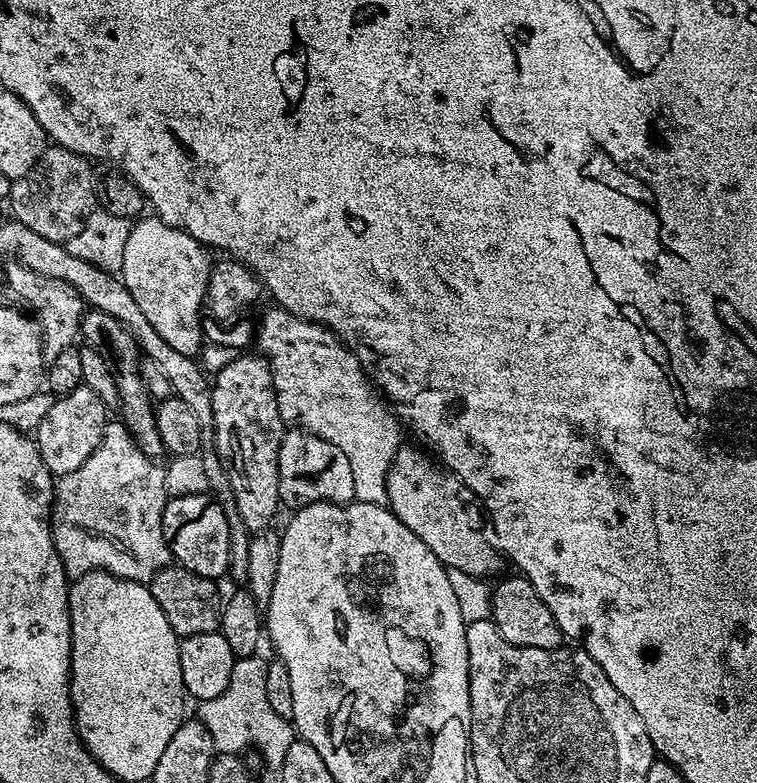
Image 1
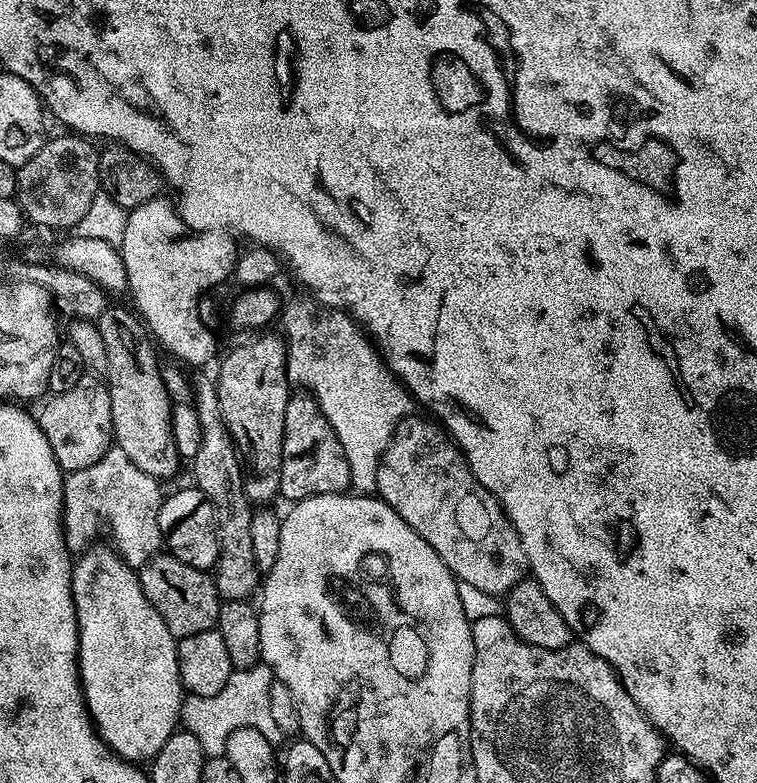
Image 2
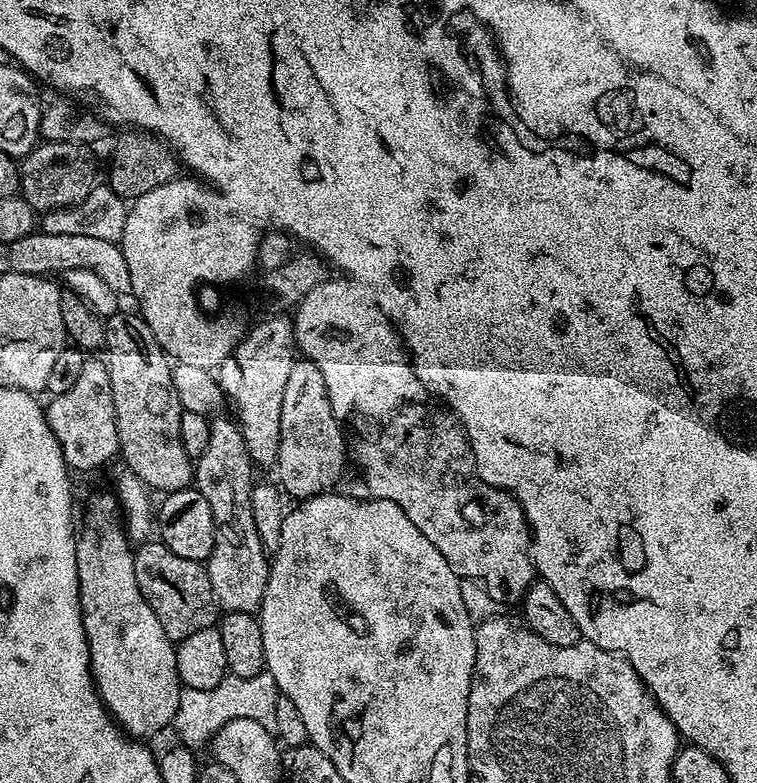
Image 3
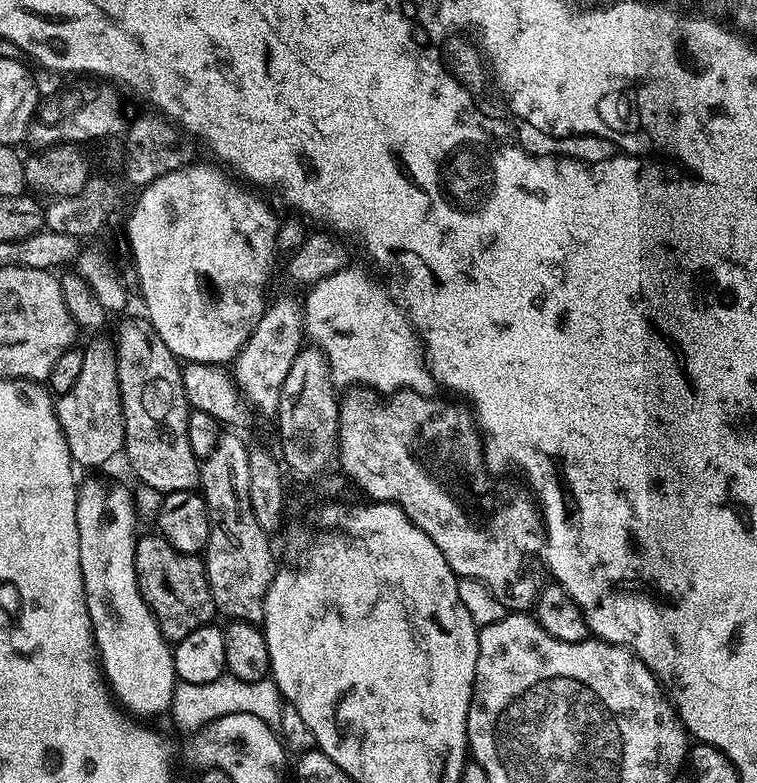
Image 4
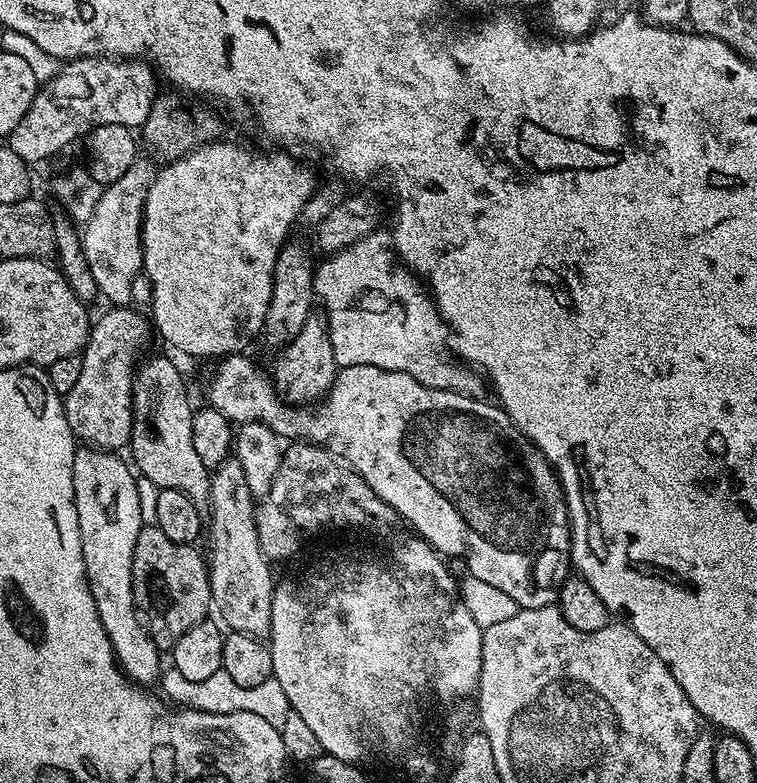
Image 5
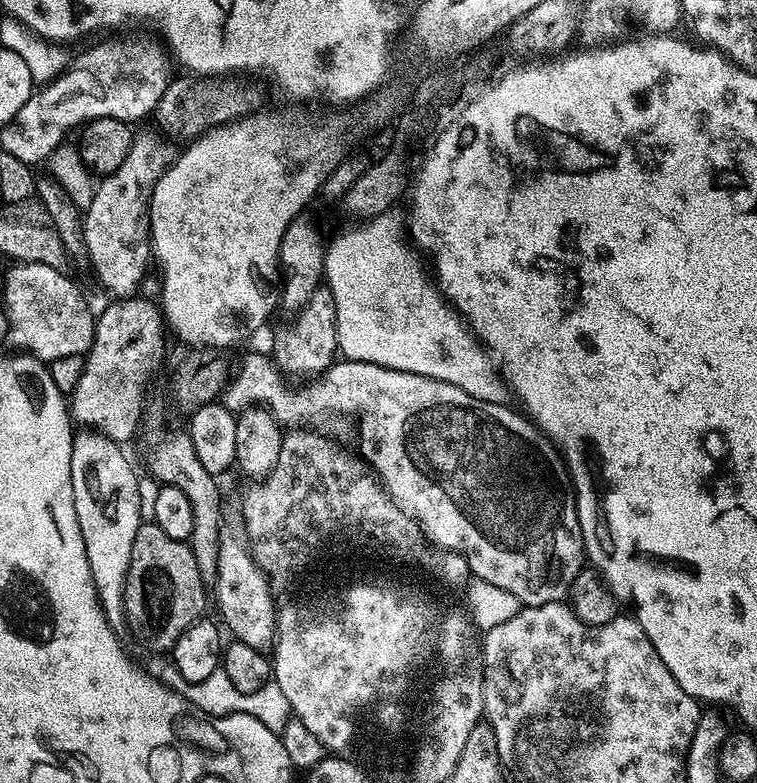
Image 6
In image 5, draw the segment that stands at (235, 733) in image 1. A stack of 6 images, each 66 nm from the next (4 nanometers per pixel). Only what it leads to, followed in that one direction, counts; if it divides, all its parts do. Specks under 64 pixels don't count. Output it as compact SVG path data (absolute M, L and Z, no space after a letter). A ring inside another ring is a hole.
M168 670L163 673L163 684L165 692L163 692L163 695L173 705L187 706L189 709L198 712L209 712L210 714L249 712L250 714L258 714L258 718L266 718L266 722L279 726L282 722L286 722L290 711L288 699L286 698L286 690L282 690L282 686L275 678L271 678L262 683L262 686L246 689L236 686L233 679L230 678L230 675L222 670L202 682L186 682L186 678L177 676L175 671Z

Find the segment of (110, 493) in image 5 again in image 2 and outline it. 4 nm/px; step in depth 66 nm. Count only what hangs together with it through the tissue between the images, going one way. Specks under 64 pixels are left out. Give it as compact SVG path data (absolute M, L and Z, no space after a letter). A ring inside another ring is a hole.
M93 546L79 553L72 565L72 597L80 635L78 663L84 704L96 732L113 754L129 762L150 762L181 723L180 705L184 703L186 693L178 674L178 640L170 634L166 622L162 622L162 614L150 606L137 569L129 566L111 547L100 547Z

